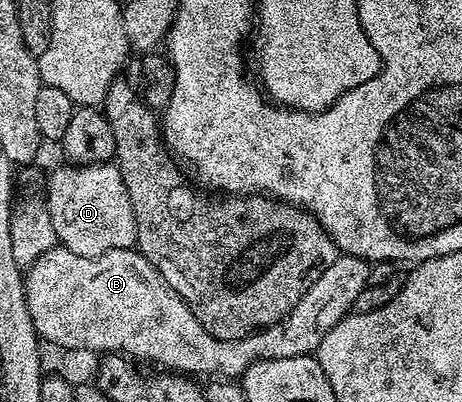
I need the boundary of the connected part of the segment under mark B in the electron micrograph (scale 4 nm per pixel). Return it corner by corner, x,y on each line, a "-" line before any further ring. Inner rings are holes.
59,246
48,250
48,254
44,254
35,264
30,265
24,279
26,281
28,314
32,314
32,322
38,332
39,341
71,348
72,350
88,350
97,354
121,354
138,362
151,360
152,363
158,364
154,366
161,366
163,369
173,370
178,374
193,374
195,377
210,376
206,378
240,378
248,370
248,366
252,366
257,360
296,358
297,356
309,356
317,353
320,342
324,342
324,334
328,334
328,330
332,330
332,326
336,326
345,316
349,316
354,312
354,303
356,298
360,298
360,290
364,290
368,286
366,282
367,271
367,261
361,260
359,256
340,254
336,258
336,262
332,262
332,266
328,266
328,270
324,270
324,274
320,274
320,278
316,278
316,282
312,282
312,286
308,286
308,290
300,298
300,302
296,302
294,309
282,321
271,324
269,328
260,328
257,332
251,332
250,335
244,338
232,338
231,340
221,340
212,334
208,334
208,330
204,330
204,326
200,326
196,314
192,314
190,307
171,290
168,282
164,282
164,278
156,270
156,266
152,266
152,262
148,262
148,258
144,258
144,254
134,248
108,250
99,256
81,256
80,254
72,254
72,250

